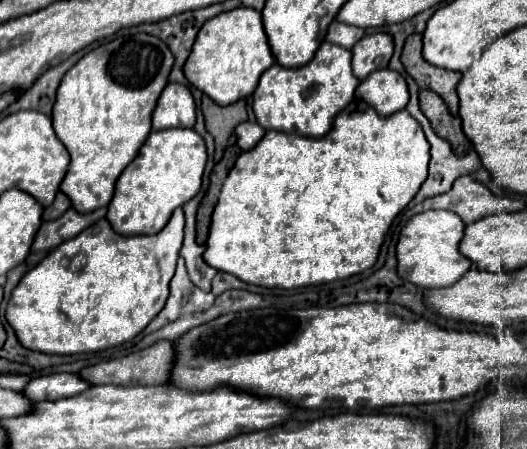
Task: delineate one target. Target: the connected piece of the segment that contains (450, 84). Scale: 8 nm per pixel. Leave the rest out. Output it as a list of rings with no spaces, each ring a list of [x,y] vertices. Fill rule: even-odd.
[[[411,34],[405,40],[401,62],[405,66],[405,72],[417,82],[421,90],[433,90],[437,92],[445,104],[449,106],[449,112],[457,116],[459,110],[459,98],[457,98],[457,84],[461,80],[461,72],[455,70],[443,70],[435,68],[421,56],[421,34]]]

